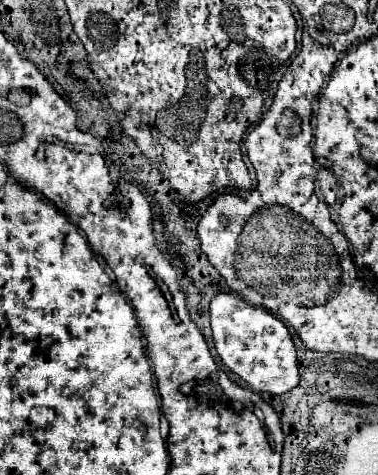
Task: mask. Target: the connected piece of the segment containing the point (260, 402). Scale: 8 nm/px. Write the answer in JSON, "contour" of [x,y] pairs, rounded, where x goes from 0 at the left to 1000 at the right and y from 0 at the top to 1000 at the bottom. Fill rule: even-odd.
{"contour":[[[683,829],[664,832],[661,840],[683,855],[698,872],[698,893],[709,916],[725,931],[725,954],[741,958],[746,949],[746,933],[751,933],[751,912],[746,912],[746,895],[741,895],[741,878],[733,874],[720,855],[696,842]]]}

